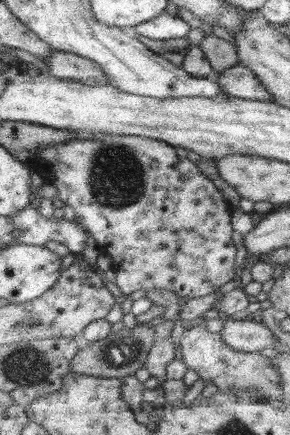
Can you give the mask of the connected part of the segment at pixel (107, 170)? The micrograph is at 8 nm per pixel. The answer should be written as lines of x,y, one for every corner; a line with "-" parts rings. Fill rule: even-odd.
101,132
97,138
87,138
86,135
79,138
71,138
71,140
63,142
63,144
57,144
57,146
41,144
37,148
35,159
30,163
30,166
39,170
43,179
56,187
58,197
66,205
72,207
75,213
75,222
85,226
95,239
100,254
112,257
112,271
115,273
113,285
119,288
122,295
127,296
137,290
161,289
162,291
171,291
176,294
176,297
181,296
188,300
216,293
219,287
233,280
233,263
236,249
231,240
232,229
229,223
233,209
219,194
211,180
197,168
196,163
191,162
186,157
179,159
177,153
175,153
175,147
171,146
171,144
165,143
163,140
146,138
145,136

